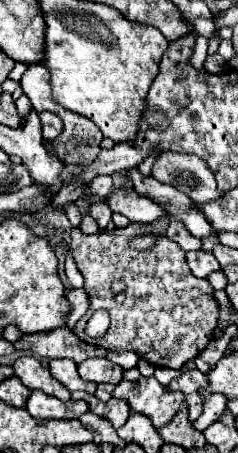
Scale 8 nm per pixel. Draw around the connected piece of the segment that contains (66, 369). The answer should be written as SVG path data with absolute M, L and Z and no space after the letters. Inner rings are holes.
M51 360L49 362L49 368L51 368L51 374L61 382L65 384L65 388L69 392L75 392L75 390L85 390L89 394L95 394L95 388L97 384L91 384L91 382L85 382L85 380L79 380L79 374L77 374L77 364L73 360Z

